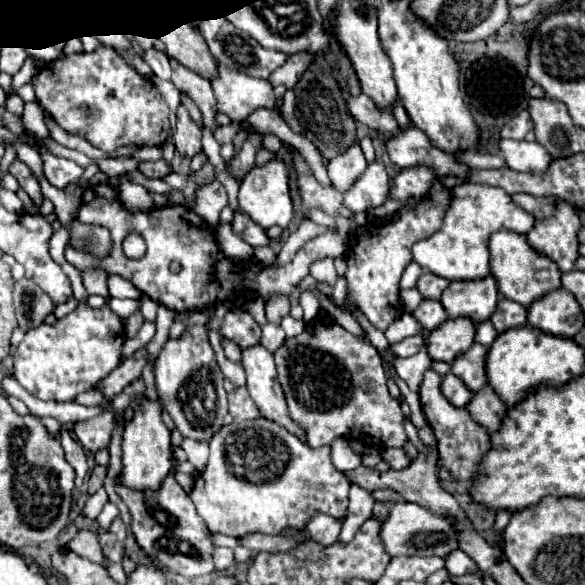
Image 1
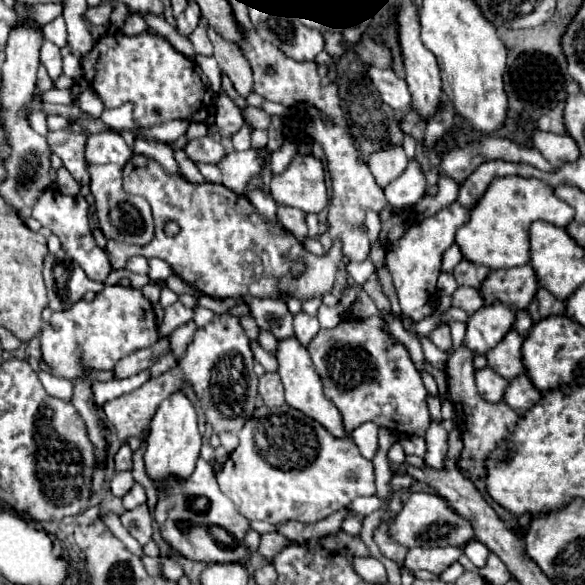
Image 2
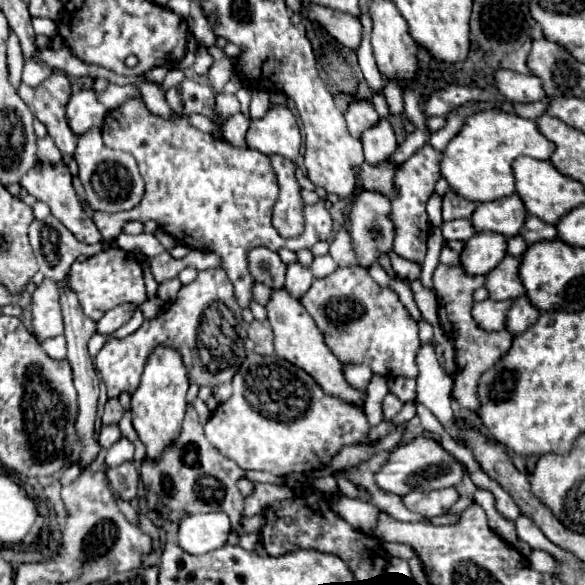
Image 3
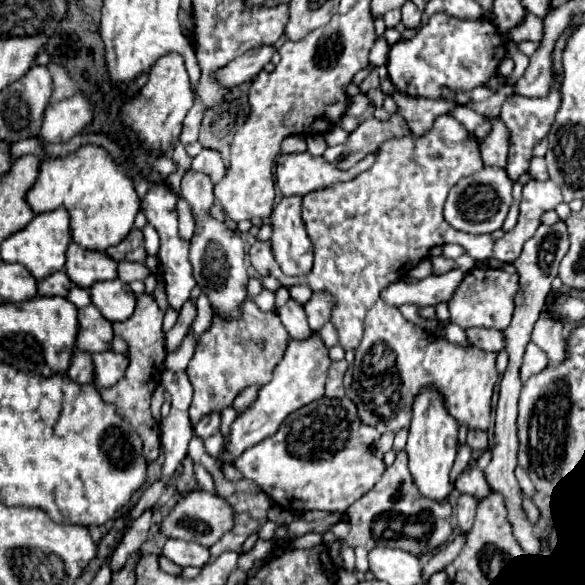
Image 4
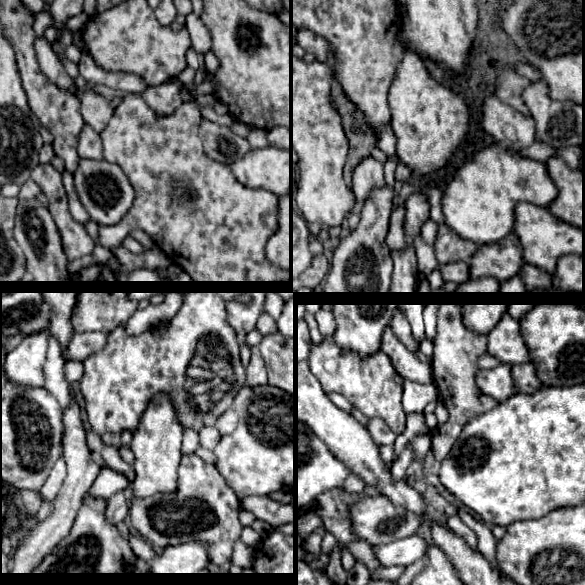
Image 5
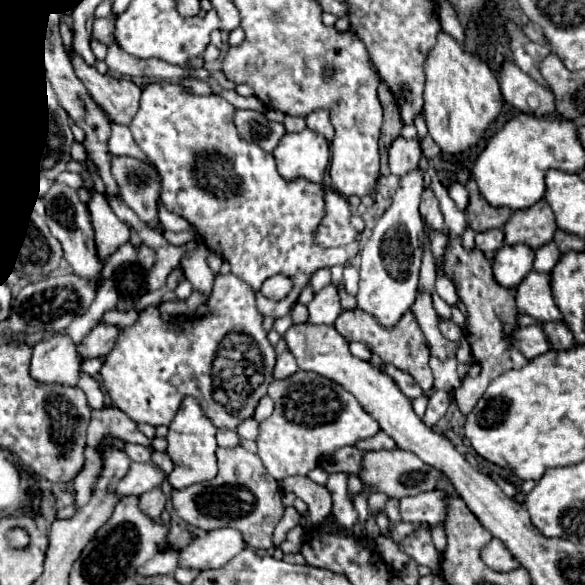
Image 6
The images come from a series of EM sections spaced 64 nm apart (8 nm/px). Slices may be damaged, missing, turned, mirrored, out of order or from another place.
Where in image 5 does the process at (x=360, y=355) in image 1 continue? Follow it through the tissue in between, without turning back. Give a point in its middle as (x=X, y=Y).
(x=374, y=388)

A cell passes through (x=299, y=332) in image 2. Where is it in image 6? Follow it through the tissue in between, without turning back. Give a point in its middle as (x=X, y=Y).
(x=325, y=308)

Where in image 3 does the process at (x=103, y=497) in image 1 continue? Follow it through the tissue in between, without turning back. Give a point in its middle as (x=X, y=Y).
(x=109, y=435)

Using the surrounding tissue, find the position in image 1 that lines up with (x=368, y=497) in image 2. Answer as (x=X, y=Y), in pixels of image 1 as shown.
(x=342, y=511)

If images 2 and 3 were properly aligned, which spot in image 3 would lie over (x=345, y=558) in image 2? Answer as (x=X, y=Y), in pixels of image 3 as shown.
(x=336, y=503)

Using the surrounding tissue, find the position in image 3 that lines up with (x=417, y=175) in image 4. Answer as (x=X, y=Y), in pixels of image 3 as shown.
(x=164, y=149)

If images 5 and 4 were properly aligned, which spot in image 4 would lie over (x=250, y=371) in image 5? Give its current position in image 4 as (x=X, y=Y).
(x=341, y=390)

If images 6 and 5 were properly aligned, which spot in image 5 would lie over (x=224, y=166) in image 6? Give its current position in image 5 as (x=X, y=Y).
(x=188, y=181)

